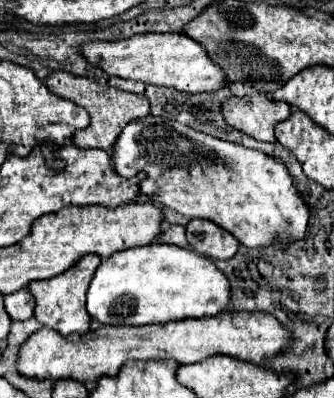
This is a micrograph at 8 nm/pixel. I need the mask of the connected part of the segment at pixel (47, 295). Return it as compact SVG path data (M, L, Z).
M86 255L86 257L82 257L82 263L78 263L78 267L72 267L70 271L64 271L62 275L56 275L54 279L48 279L48 281L30 283L28 291L36 299L34 317L42 325L60 331L62 335L86 333L90 329L90 321L92 321L92 317L86 311L86 289L88 289L100 261L102 259L98 259L96 255Z

